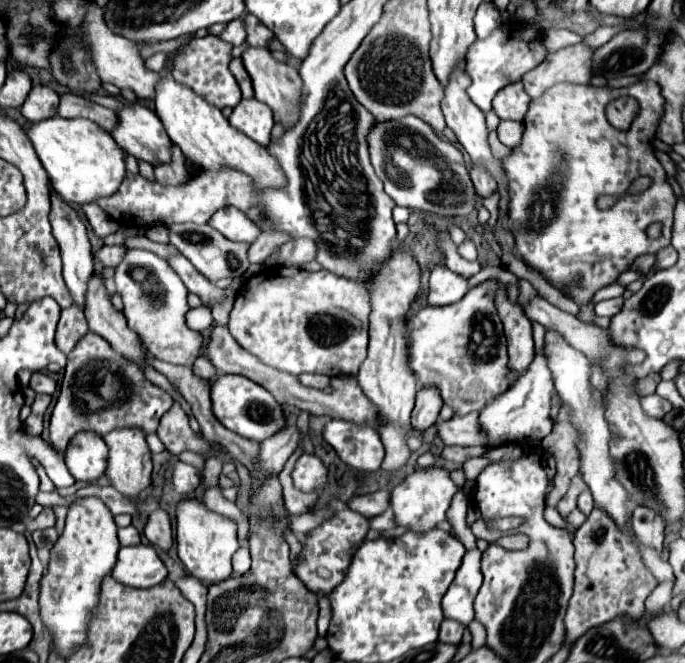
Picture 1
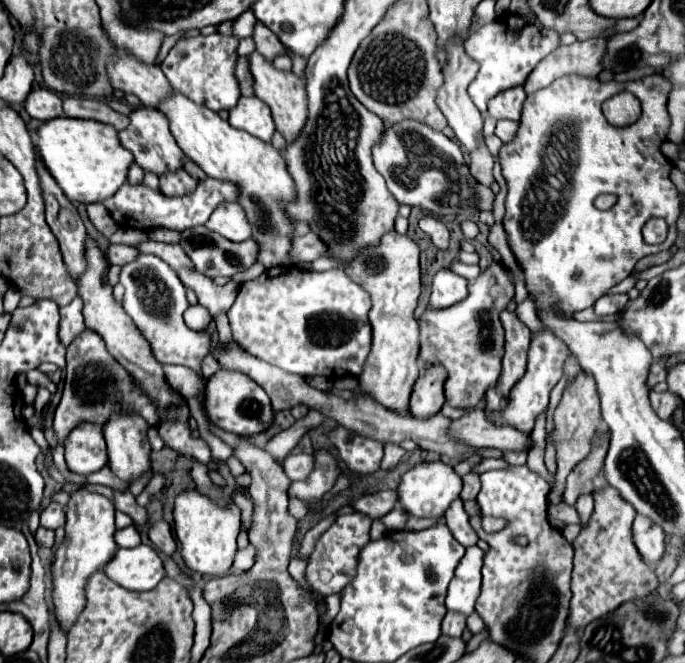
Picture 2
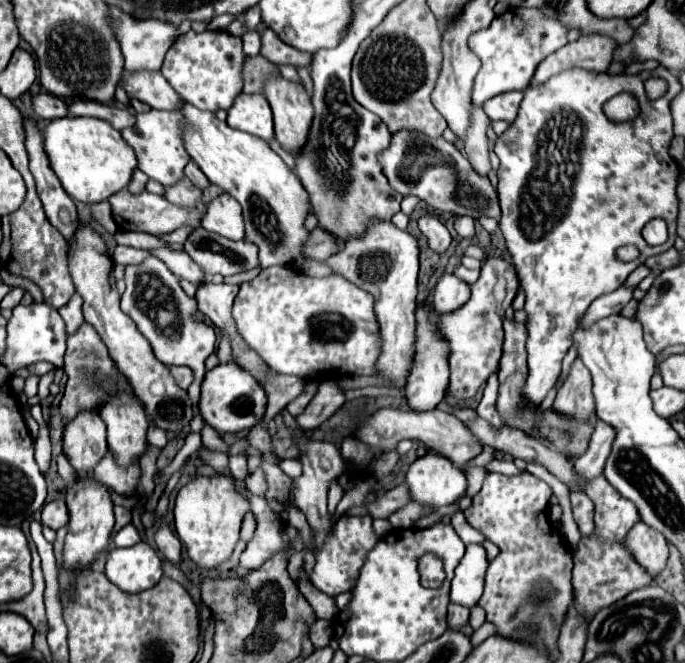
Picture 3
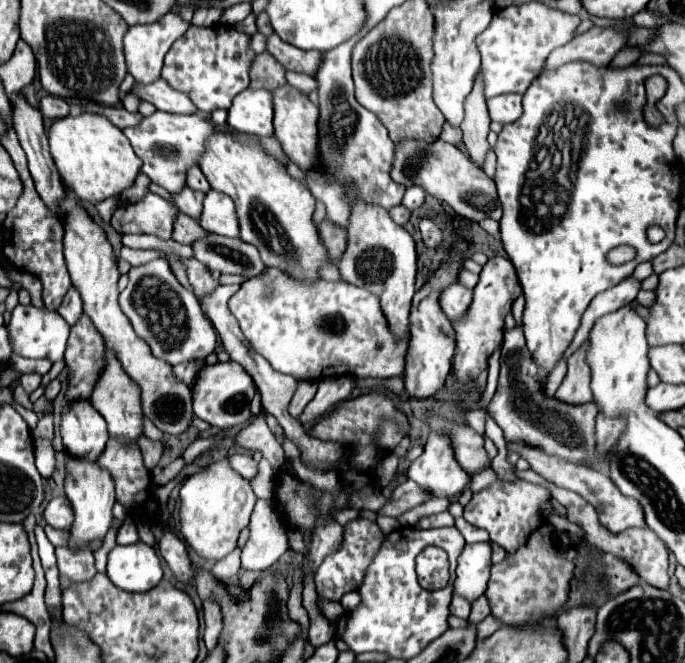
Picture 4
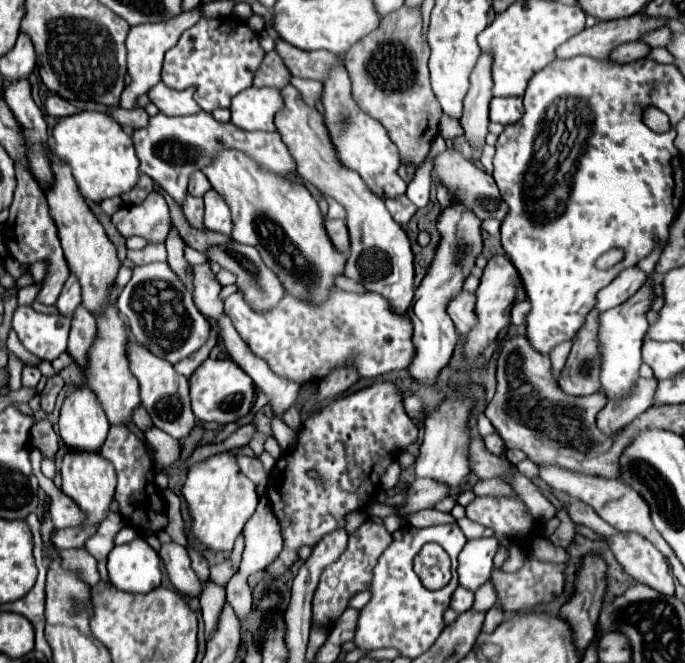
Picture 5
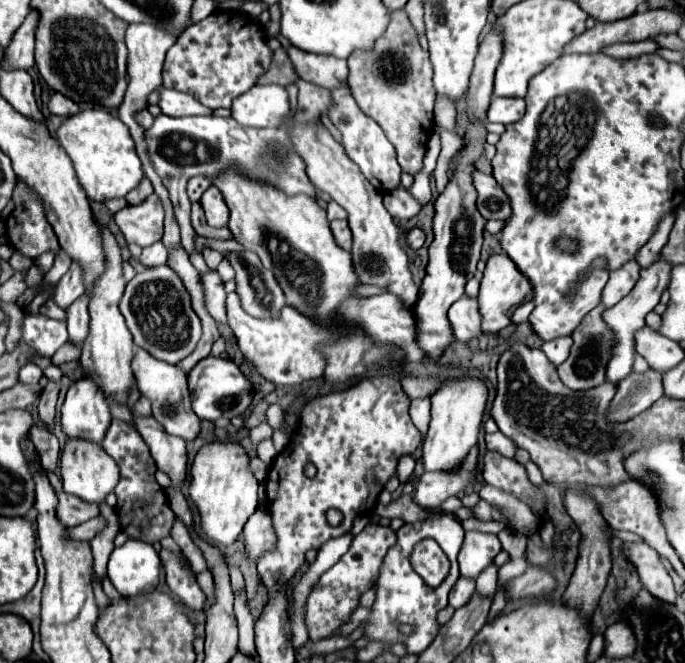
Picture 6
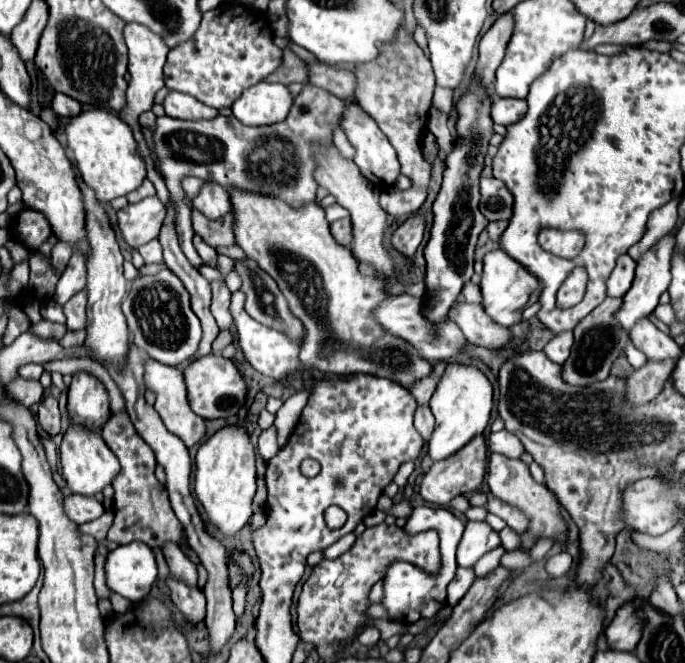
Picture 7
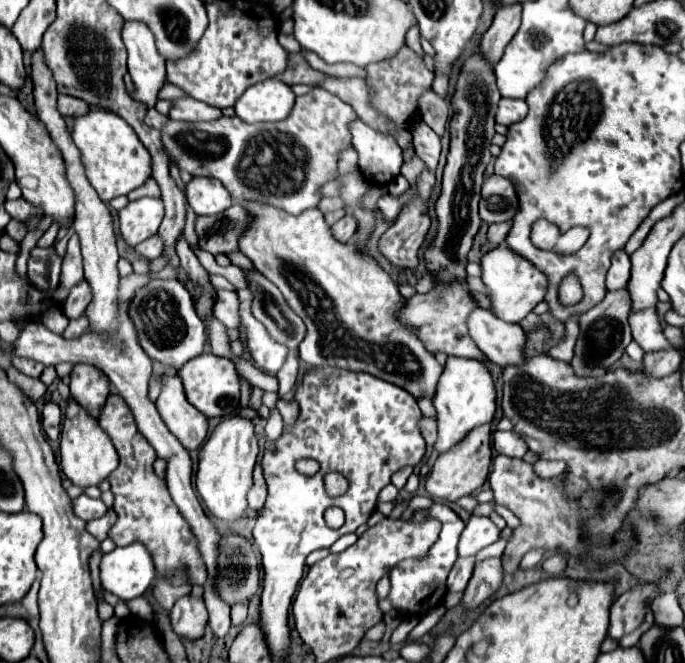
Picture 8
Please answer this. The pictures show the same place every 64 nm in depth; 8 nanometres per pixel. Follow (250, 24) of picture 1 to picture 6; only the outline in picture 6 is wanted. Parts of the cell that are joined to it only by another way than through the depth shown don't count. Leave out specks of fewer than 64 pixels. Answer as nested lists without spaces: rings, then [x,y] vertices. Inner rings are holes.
[[[294,46],[284,48],[296,74],[312,84],[320,84],[322,88],[338,88],[348,78],[348,66],[346,60],[326,56],[326,54],[312,54],[298,50]]]

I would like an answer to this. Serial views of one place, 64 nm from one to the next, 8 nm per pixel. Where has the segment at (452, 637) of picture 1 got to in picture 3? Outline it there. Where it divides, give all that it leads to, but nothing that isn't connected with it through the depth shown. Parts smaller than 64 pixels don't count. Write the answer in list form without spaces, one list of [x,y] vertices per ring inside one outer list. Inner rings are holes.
[[[450,604],[448,606],[448,630],[458,632],[468,622],[468,614],[470,614],[470,610],[460,608],[456,604]]]

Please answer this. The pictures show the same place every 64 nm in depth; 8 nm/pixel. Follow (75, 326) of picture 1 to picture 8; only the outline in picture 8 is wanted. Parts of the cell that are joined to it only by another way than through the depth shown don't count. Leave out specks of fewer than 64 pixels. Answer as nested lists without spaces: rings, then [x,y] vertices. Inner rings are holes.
[[[72,234],[66,250],[66,258],[62,260],[62,274],[60,274],[60,288],[70,292],[76,284],[84,280],[84,268],[82,268],[82,254],[80,254],[80,242],[78,236]]]

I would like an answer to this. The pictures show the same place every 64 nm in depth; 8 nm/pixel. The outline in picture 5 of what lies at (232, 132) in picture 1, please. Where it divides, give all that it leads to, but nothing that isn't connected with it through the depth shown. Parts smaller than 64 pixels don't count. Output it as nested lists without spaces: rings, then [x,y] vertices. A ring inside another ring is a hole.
[[[218,150],[202,172],[212,188],[228,200],[234,222],[232,238],[240,244],[256,246],[264,264],[280,278],[288,292],[320,300],[324,288],[334,286],[334,276],[342,274],[346,256],[332,248],[324,232],[320,208],[306,186],[264,168],[240,150]]]

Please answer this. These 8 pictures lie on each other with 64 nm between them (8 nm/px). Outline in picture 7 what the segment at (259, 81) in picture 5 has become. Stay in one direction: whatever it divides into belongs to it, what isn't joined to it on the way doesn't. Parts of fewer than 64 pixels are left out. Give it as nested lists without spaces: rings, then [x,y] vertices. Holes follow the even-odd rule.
[[[288,48],[282,50],[282,64],[266,78],[266,82],[280,82],[284,86],[292,82],[308,82],[308,72],[302,60]]]

